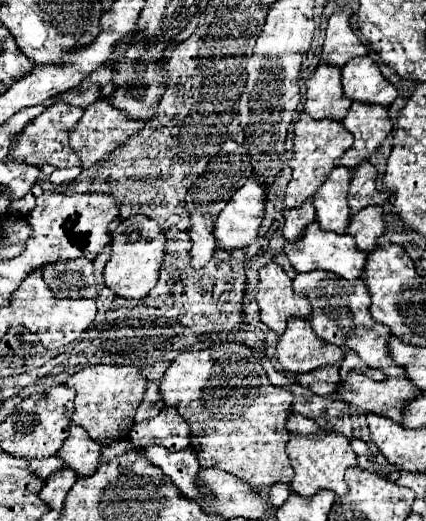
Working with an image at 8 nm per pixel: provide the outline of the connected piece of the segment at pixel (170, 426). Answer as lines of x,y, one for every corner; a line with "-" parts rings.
173,408
161,410
161,414
153,420
133,424
129,438
135,446
161,444
169,450
183,450
183,448
191,446
189,426
183,418
177,416
177,412

